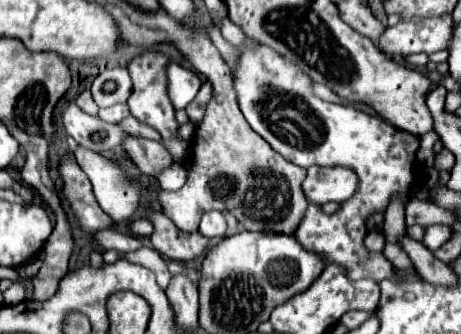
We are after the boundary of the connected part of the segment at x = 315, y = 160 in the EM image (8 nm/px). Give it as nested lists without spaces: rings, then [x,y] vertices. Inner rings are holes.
[[[238,45],[238,51],[240,57],[232,71],[232,87],[248,125],[264,137],[274,151],[298,167],[344,165],[354,169],[360,179],[358,193],[344,201],[336,213],[326,215],[311,213],[311,208],[306,210],[296,229],[296,239],[328,261],[344,265],[352,280],[370,277],[380,283],[392,278],[396,271],[392,263],[386,261],[382,253],[372,252],[362,243],[366,235],[366,217],[378,209],[384,211],[394,193],[412,189],[416,181],[414,155],[418,151],[418,137],[396,129],[380,117],[354,109],[352,105],[344,107],[322,101],[312,91],[312,79],[272,47]]]

